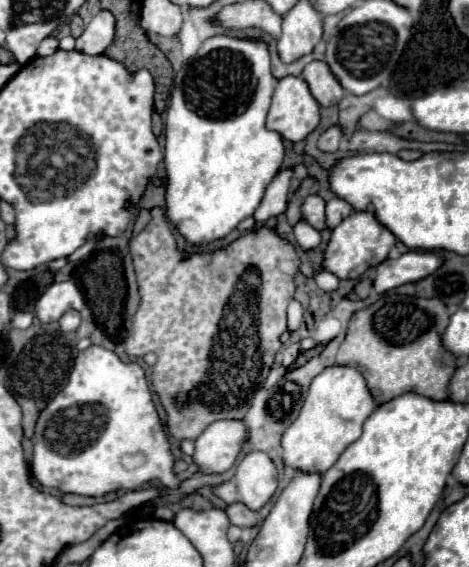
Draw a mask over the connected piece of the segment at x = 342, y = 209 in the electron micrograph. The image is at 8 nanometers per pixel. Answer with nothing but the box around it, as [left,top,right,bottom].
[326,198,354,230]

